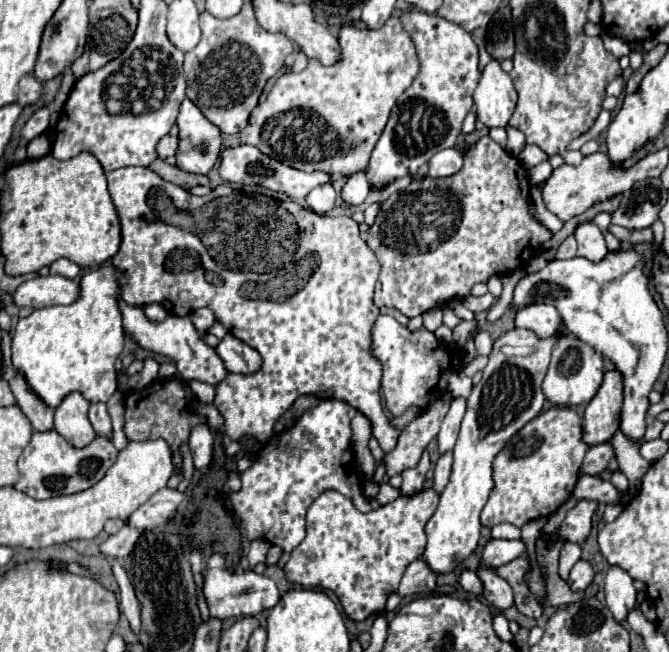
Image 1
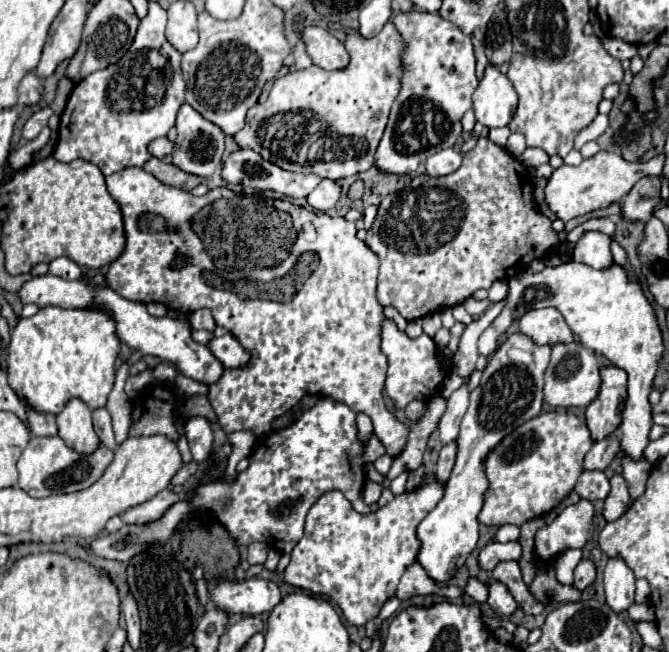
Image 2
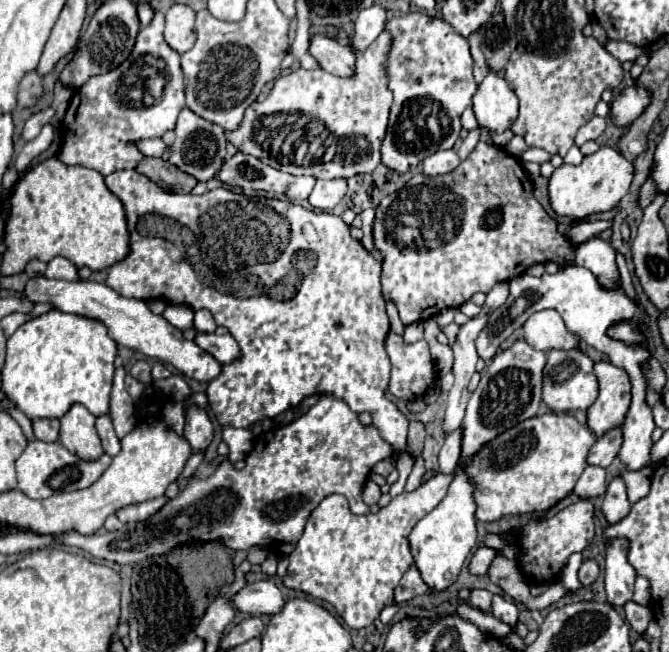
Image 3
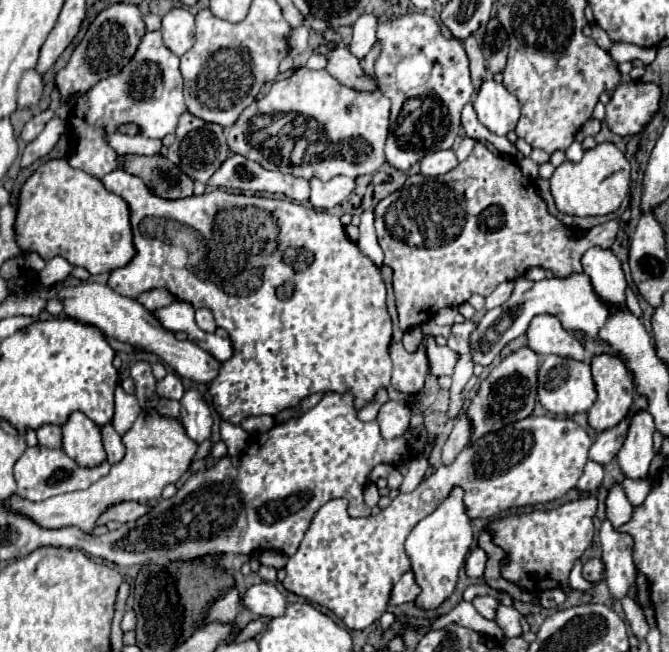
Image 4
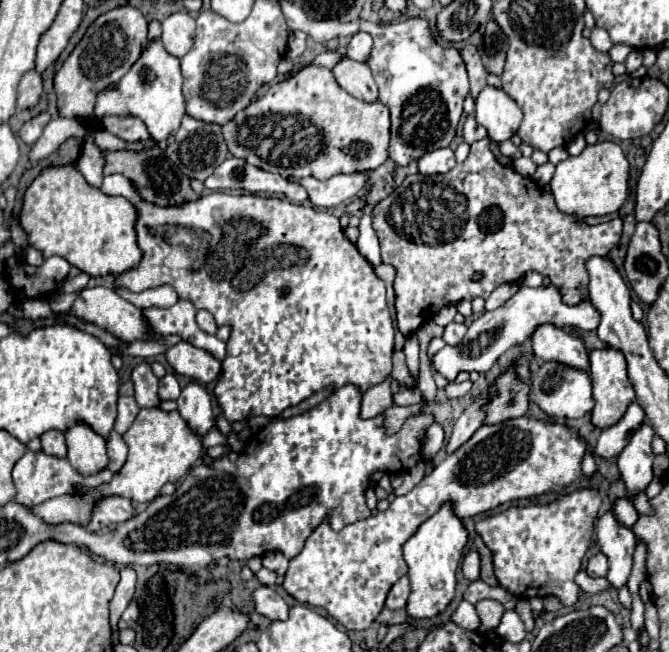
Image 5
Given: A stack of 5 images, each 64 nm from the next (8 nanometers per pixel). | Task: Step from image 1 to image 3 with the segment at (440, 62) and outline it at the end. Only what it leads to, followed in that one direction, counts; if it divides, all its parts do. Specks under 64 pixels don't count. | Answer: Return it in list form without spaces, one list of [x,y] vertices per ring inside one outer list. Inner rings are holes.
[[[426,12],[392,16],[386,22],[386,30],[390,30],[394,38],[388,58],[394,104],[388,132],[380,148],[382,164],[396,172],[410,172],[426,156],[452,148],[460,138],[460,116],[472,106],[472,96],[478,88],[472,74],[474,60],[468,40],[438,16]]]

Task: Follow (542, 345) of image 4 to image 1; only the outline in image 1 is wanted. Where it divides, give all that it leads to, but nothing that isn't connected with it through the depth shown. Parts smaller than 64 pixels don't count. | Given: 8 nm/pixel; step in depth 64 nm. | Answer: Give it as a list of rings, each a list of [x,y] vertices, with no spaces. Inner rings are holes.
[[[530,304],[516,310],[516,326],[536,332],[538,338],[564,332],[562,318],[552,304]]]

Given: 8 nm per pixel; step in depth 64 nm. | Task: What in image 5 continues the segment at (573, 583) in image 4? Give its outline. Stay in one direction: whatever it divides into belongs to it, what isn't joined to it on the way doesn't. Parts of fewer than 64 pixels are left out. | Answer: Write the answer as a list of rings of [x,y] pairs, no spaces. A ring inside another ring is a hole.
[[[580,570],[578,574],[576,574],[576,584],[580,586],[580,590],[582,592],[590,592],[590,594],[596,594],[596,592],[602,592],[602,590],[606,590],[610,584],[608,584],[608,580],[606,578],[590,578],[584,570]]]

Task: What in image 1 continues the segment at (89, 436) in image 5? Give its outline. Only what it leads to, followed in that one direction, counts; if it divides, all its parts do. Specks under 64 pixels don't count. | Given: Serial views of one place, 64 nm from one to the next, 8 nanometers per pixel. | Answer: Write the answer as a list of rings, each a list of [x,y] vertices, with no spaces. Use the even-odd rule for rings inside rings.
[[[70,392],[58,406],[54,414],[54,428],[60,436],[64,436],[72,446],[82,448],[90,444],[96,436],[90,420],[88,420],[88,400],[80,396],[80,392]]]

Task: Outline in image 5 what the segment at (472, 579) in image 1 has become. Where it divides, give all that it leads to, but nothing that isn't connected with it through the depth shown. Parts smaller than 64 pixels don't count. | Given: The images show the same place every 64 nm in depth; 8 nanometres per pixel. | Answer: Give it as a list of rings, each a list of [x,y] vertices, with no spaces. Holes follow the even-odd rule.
[[[480,600],[480,602],[476,602],[476,612],[482,620],[480,632],[486,632],[486,630],[498,626],[498,622],[502,618],[502,612],[504,612],[504,606],[496,600]]]

